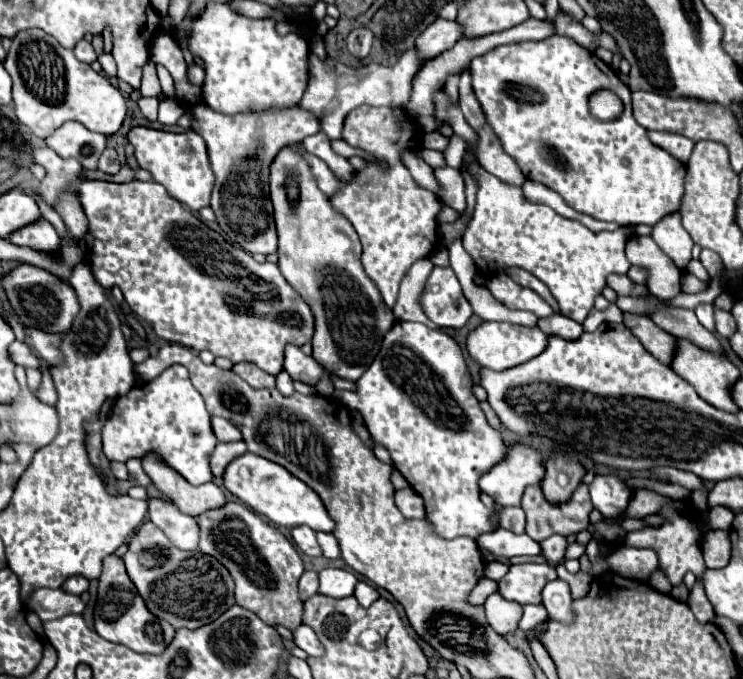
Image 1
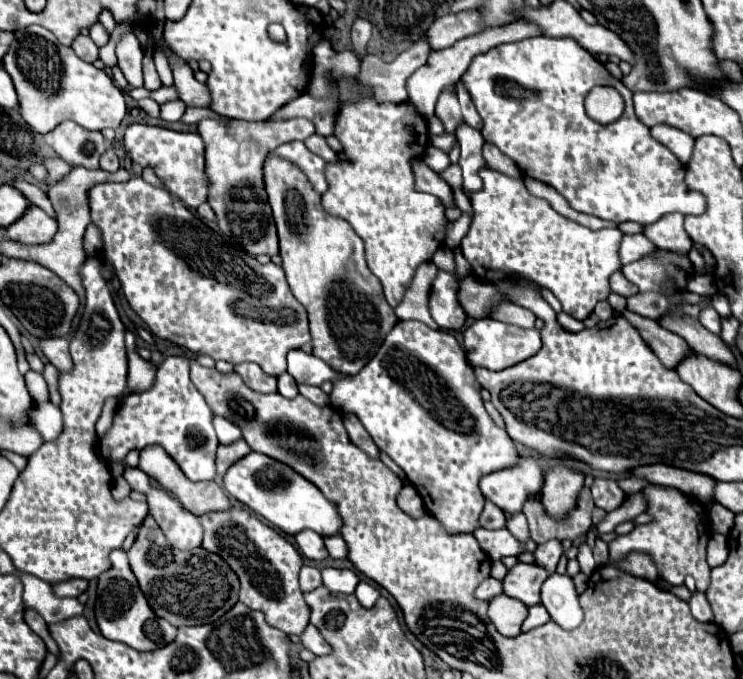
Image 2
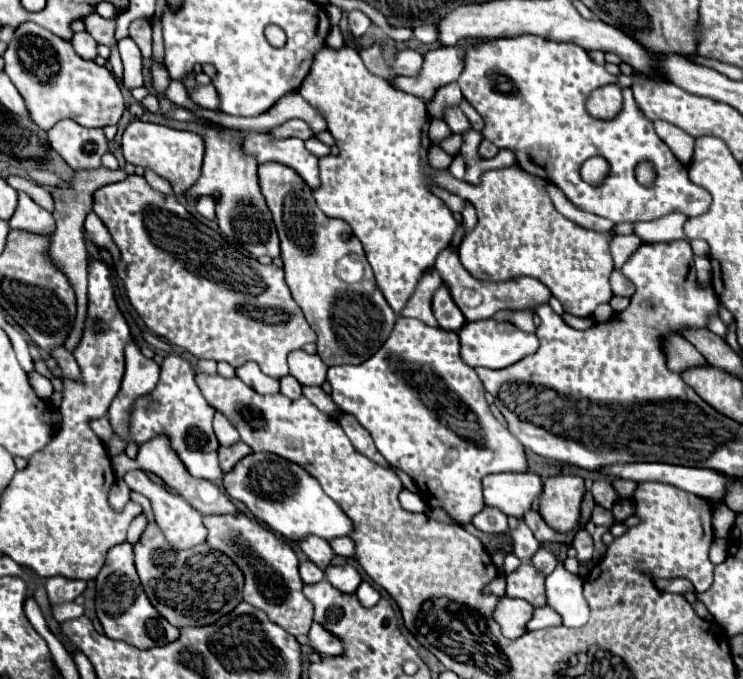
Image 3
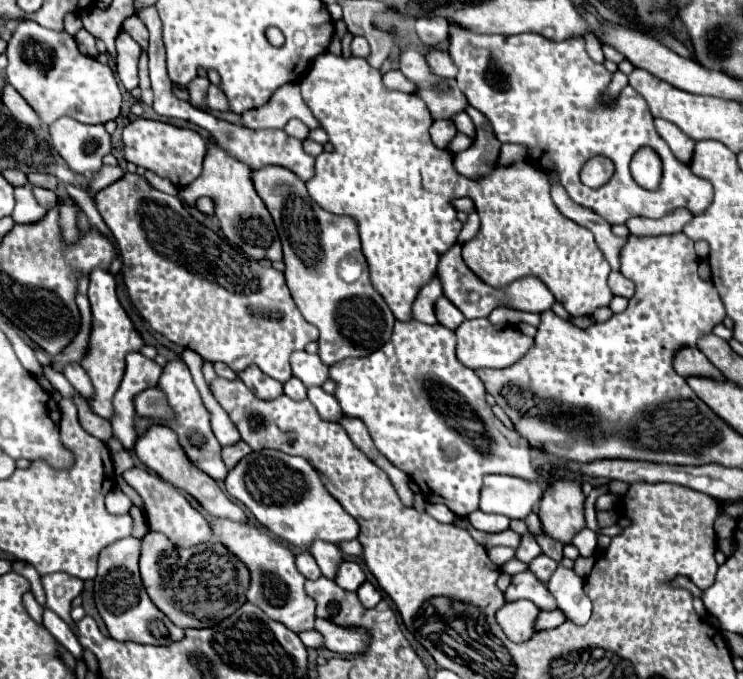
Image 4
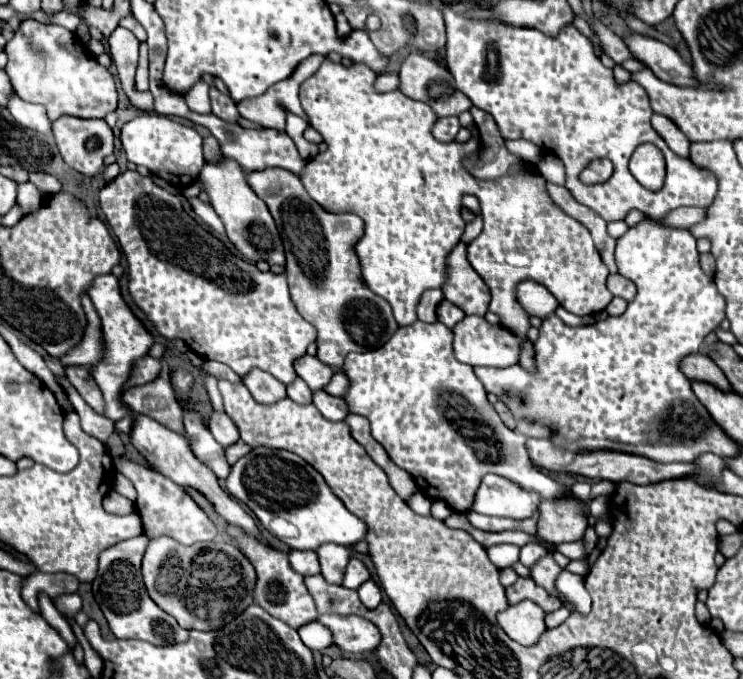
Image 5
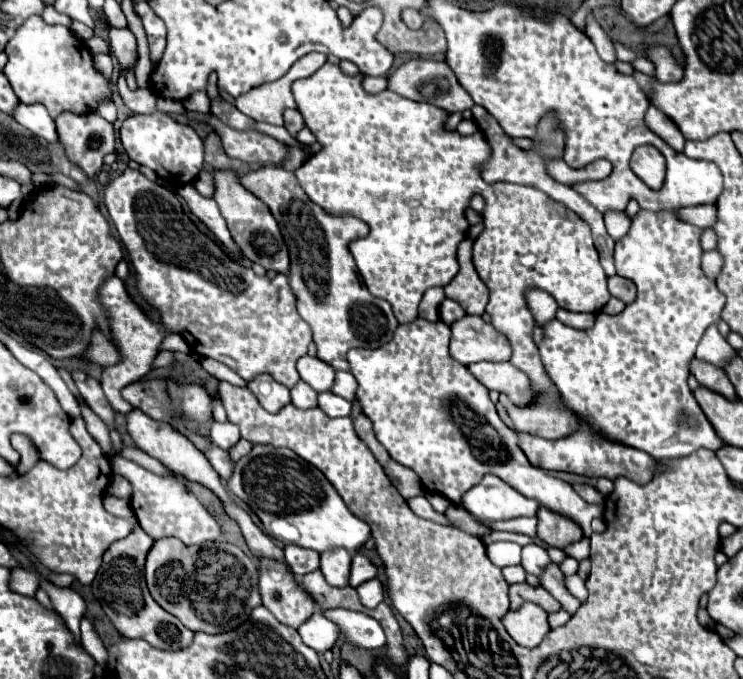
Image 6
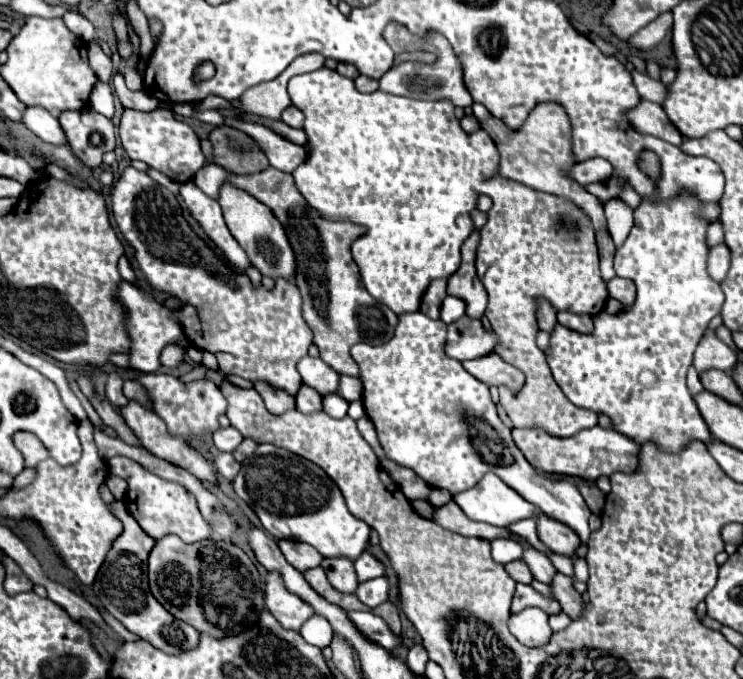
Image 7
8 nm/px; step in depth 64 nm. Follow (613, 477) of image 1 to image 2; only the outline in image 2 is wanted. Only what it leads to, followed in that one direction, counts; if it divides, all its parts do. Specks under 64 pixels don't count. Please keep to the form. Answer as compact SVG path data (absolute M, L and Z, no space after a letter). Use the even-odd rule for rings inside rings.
M594 478L594 484L592 484L592 498L594 498L594 504L606 512L612 512L616 510L626 494L622 492L622 488L618 486L616 480L612 478Z

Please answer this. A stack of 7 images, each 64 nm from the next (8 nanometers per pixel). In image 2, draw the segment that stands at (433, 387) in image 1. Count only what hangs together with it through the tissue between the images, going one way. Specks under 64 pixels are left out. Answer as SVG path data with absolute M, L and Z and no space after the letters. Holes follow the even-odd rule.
M400 320L386 336L376 356L356 376L340 374L340 380L334 382L330 402L360 418L374 444L404 470L410 484L422 496L428 514L432 514L448 534L472 534L480 528L484 506L484 496L478 488L480 478L520 460L512 438L506 430L498 428L484 410L480 384L472 366L466 362L458 340L444 330L432 330L422 322Z

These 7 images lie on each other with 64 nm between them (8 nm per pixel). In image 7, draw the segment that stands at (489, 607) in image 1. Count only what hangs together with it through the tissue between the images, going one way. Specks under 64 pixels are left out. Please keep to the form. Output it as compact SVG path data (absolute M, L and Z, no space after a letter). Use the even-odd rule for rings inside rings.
M524 608L518 614L510 614L508 628L524 646L544 646L552 636L548 614L540 608Z

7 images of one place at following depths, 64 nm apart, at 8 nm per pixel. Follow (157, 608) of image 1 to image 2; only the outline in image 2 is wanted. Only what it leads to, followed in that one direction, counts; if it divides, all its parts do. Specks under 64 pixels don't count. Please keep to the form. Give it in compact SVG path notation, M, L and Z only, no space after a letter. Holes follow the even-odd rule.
M150 516L128 550L128 562L154 614L176 628L212 624L238 602L240 584L236 574L228 570L228 564L224 564L220 556L204 552L204 548L194 548L190 552L172 548Z

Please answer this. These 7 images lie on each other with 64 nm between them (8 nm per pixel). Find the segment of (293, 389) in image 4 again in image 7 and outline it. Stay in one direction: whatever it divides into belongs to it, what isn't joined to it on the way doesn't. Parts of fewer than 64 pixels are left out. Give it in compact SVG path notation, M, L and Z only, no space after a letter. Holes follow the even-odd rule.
M306 384L300 386L294 398L296 398L296 408L300 412L320 412L322 410L322 404L320 404L322 396L314 388L308 388Z

